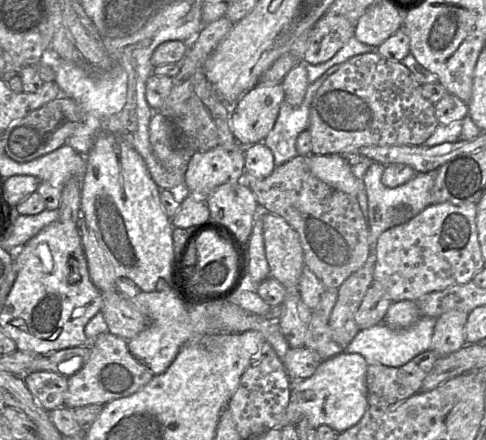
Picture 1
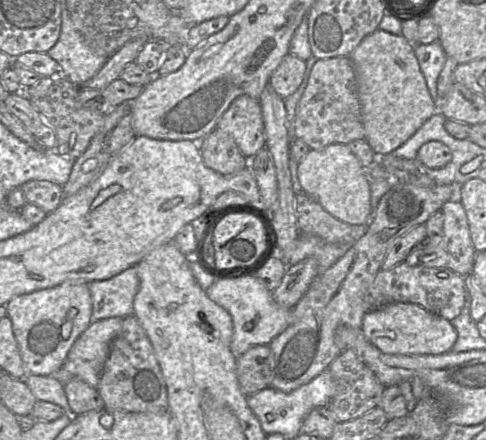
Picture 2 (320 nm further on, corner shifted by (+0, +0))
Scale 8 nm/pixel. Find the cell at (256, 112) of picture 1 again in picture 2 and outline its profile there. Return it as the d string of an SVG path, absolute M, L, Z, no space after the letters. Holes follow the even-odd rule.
M288 53L269 78L269 86L283 99L300 86L306 69L306 61Z

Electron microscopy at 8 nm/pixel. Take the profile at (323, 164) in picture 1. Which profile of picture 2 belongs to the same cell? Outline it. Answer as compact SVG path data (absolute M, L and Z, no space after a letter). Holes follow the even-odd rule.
M335 143L321 150L310 149L298 163L297 174L301 190L315 199L329 214L350 225L368 225L372 217L370 177L347 144Z

